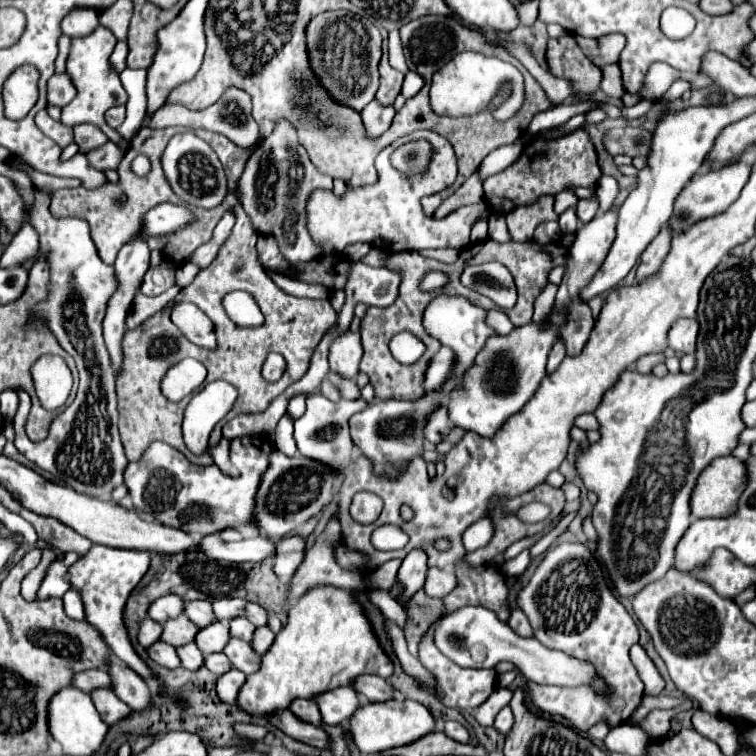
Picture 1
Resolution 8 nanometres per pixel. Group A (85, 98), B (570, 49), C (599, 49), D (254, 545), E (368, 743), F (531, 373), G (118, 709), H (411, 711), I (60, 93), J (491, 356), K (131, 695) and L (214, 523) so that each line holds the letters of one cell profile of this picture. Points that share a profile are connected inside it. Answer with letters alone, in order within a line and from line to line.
A
B
C
D
E H
F J
G
I
K
L

